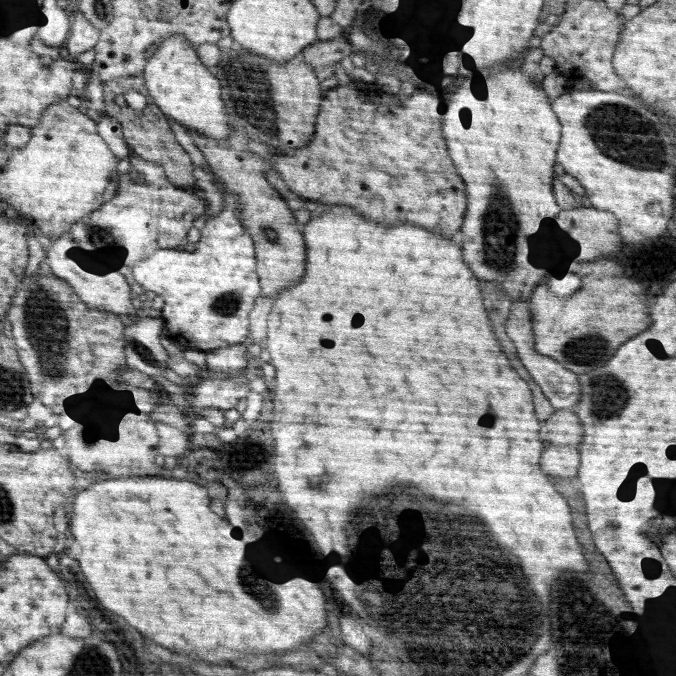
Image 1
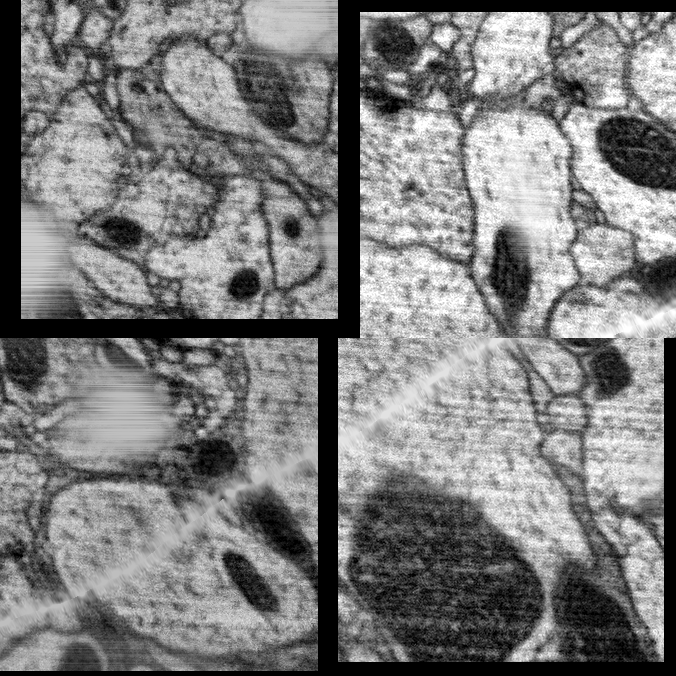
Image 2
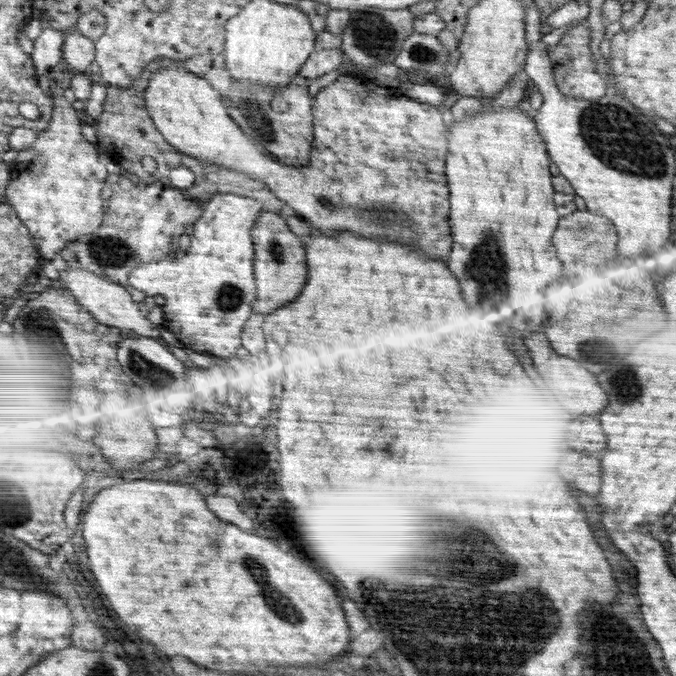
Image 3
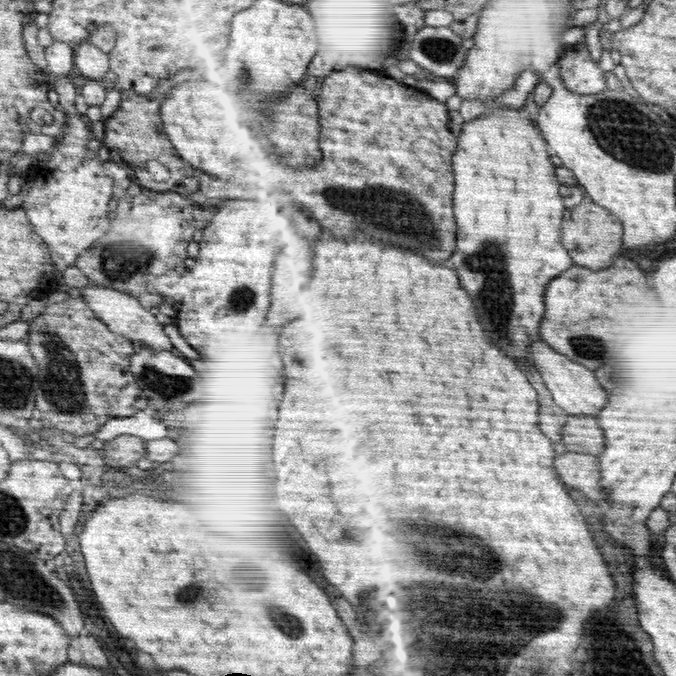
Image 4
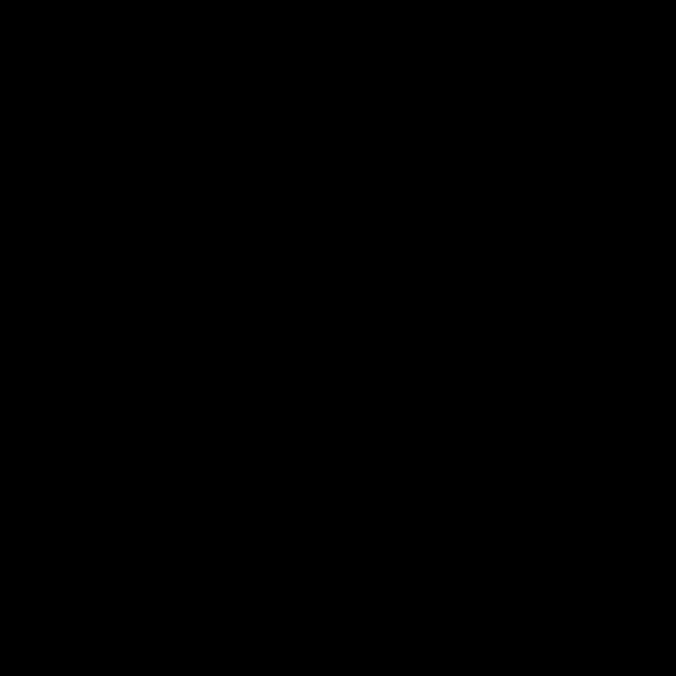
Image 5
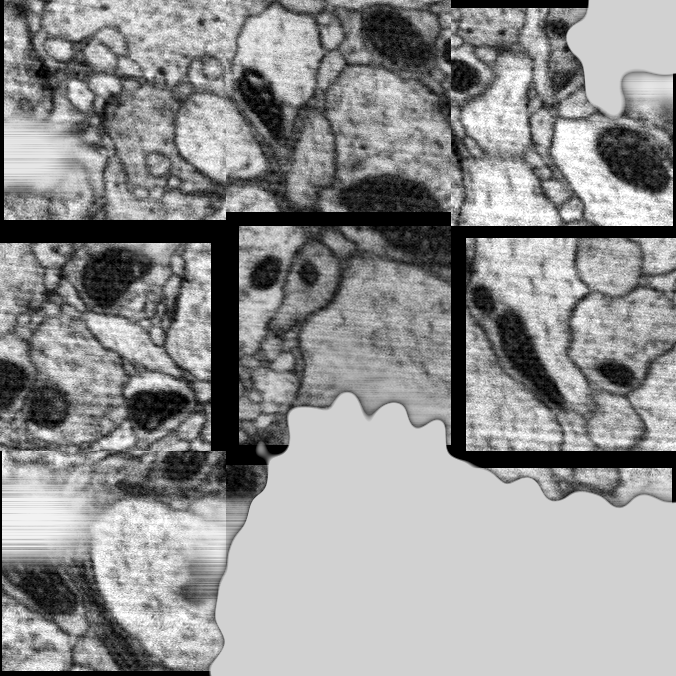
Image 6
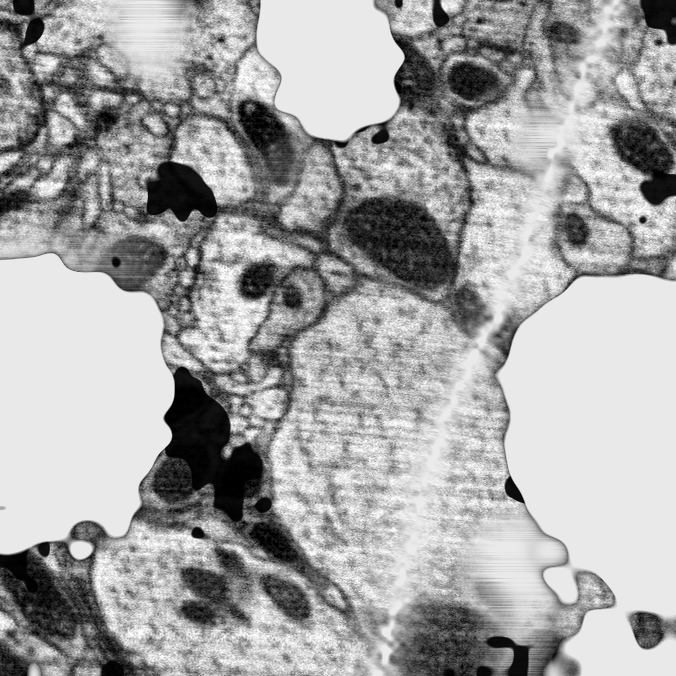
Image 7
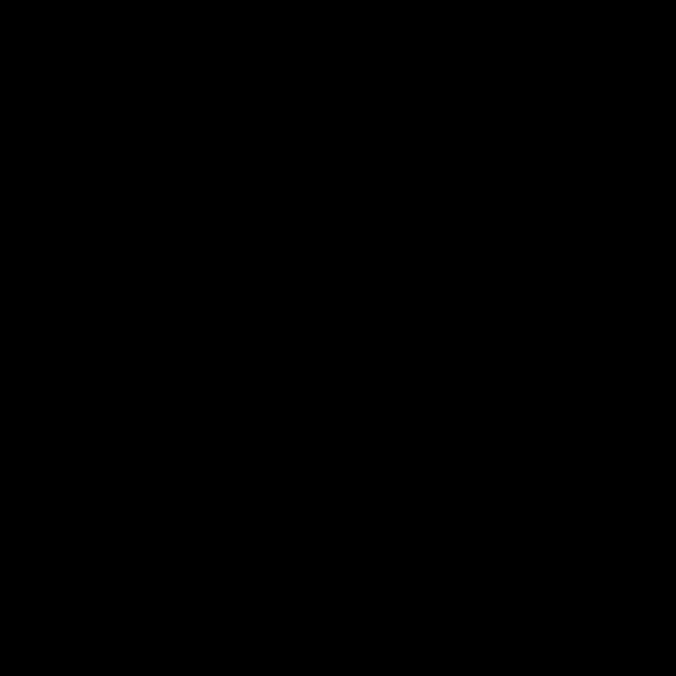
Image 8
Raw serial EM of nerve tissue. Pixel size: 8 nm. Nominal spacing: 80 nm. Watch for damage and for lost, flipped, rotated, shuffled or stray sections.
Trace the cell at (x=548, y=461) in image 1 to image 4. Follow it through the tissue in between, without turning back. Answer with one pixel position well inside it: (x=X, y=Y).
(x=579, y=470)

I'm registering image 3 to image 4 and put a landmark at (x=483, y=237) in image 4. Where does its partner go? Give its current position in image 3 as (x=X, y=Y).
(x=478, y=247)

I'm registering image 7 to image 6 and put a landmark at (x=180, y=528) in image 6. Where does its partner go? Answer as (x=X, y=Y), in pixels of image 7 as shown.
(x=176, y=542)

